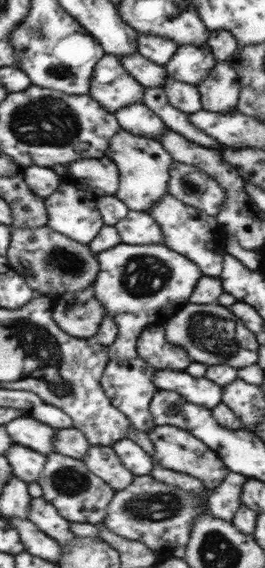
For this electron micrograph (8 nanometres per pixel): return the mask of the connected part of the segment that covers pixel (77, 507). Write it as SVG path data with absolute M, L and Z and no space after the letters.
M55 451L46 455L44 470L38 477L38 484L42 487L42 497L52 502L56 510L69 522L77 523L102 523L115 493L103 479L89 471L82 459L67 457Z

